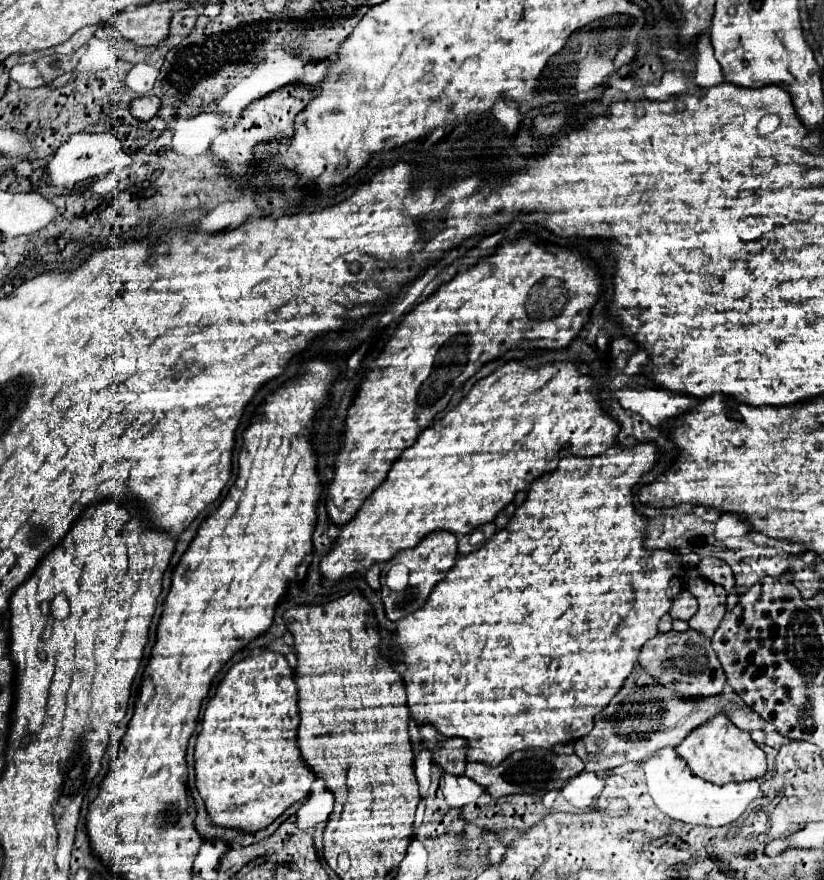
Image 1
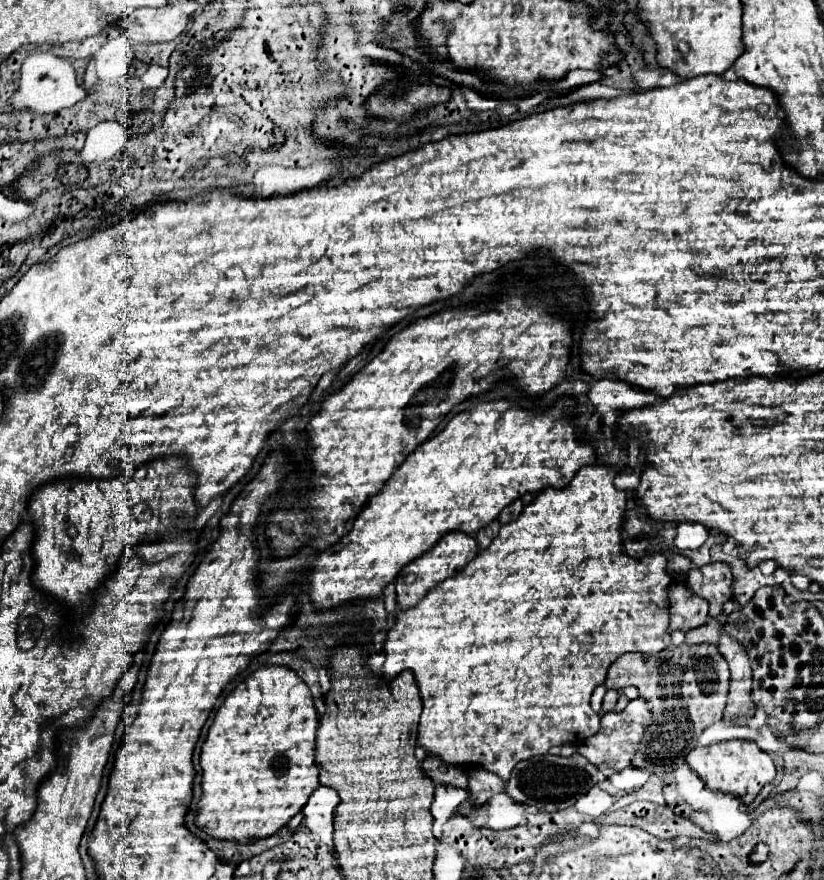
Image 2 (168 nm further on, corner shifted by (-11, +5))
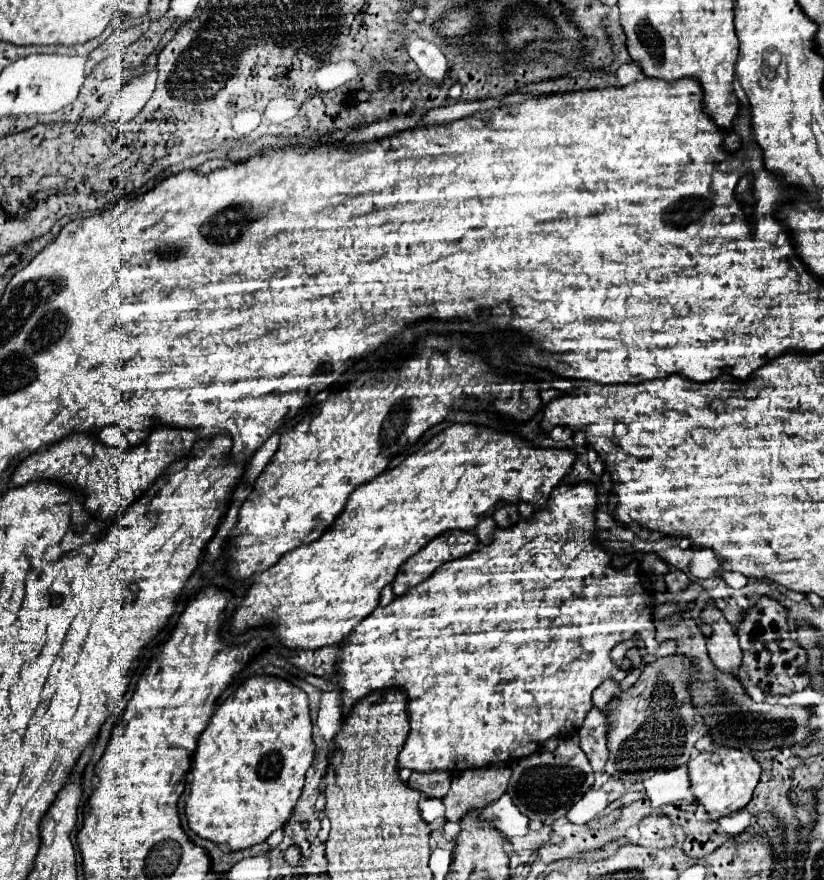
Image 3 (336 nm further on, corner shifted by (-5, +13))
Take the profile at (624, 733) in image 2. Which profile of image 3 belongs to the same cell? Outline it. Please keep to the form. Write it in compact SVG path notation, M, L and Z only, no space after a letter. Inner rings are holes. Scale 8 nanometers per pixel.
M592 708L578 734L580 748L588 756L594 772L602 772L608 762L608 714Z

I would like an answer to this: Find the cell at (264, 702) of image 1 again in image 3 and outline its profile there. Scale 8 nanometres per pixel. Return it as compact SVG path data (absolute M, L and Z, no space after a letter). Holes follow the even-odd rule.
M268 674L250 676L218 706L198 738L190 770L190 796L186 800L190 830L216 844L228 844L230 850L244 850L264 842L290 818L300 798L306 770L312 766L314 750L306 692L284 678Z

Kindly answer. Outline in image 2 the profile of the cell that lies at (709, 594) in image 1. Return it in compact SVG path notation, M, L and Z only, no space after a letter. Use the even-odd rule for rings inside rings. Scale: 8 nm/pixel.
M712 618L706 626L690 630L688 634L692 636L686 636L686 644L716 644L720 638L720 630L722 630L722 622Z

